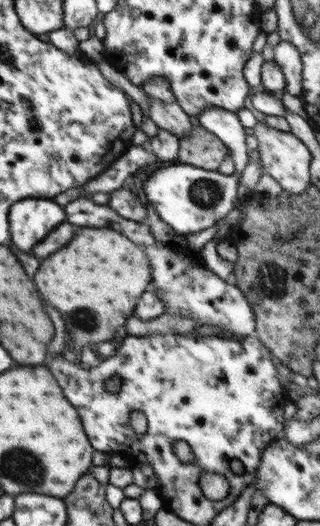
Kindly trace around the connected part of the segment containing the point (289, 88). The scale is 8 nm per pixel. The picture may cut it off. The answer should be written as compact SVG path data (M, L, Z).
M280 42L274 48L274 62L286 79L286 87L284 92L289 93L292 97L302 97L303 83L302 83L302 63L298 51L290 46L287 42Z

